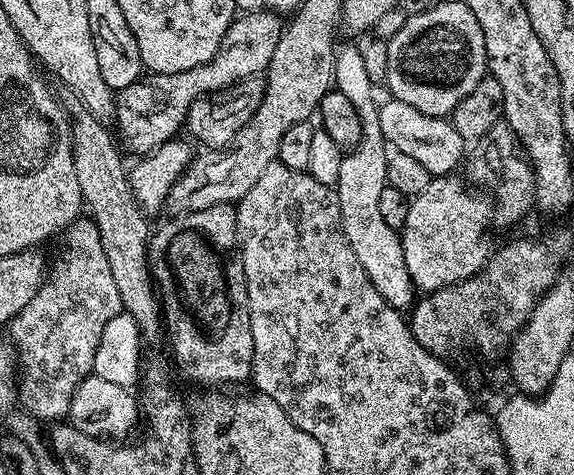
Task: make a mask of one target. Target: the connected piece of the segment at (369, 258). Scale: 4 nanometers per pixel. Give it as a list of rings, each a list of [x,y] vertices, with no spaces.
[[[345,44],[336,49],[333,57],[333,83],[336,91],[351,98],[351,106],[355,106],[361,123],[361,141],[356,148],[342,155],[339,178],[335,185],[341,211],[341,228],[351,250],[355,250],[355,258],[359,258],[359,266],[363,266],[367,278],[371,278],[375,290],[379,290],[379,294],[383,294],[385,301],[393,308],[405,310],[414,303],[415,289],[403,262],[398,229],[387,226],[387,222],[383,222],[383,217],[379,214],[379,194],[383,194],[387,186],[385,175],[389,152],[379,126],[379,104],[378,101],[373,101],[375,86],[371,78],[367,78],[363,54],[358,45]]]

